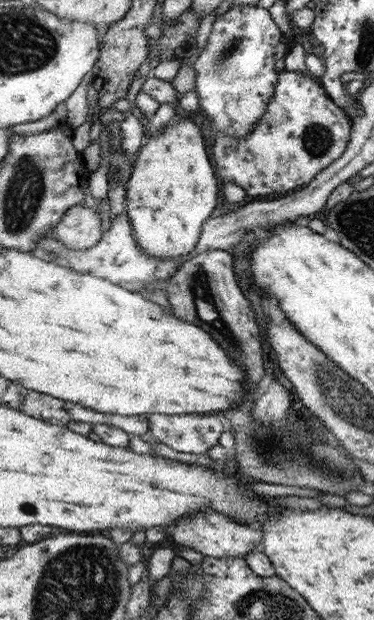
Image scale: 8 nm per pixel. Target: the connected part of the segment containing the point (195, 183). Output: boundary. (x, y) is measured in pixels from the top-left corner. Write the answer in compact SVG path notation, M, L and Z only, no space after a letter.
M199 117L173 120L143 147L137 155L133 177L127 184L127 213L132 217L133 233L149 256L181 258L191 254L200 242L203 220L211 216L219 188L201 140Z

